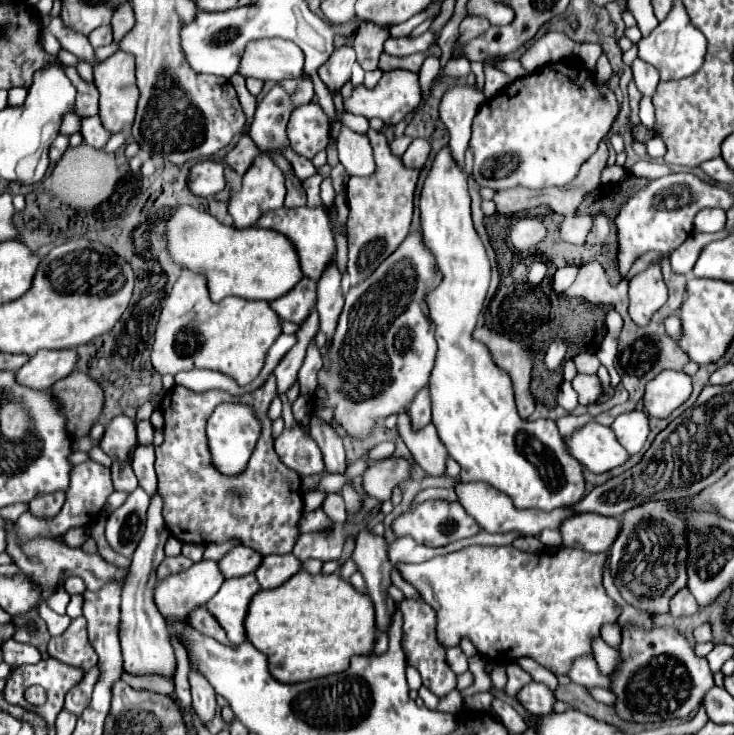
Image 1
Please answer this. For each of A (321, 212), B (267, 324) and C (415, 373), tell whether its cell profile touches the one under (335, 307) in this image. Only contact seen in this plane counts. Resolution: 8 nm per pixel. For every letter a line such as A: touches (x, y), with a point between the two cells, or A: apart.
A: touches (325, 270)
B: apart
C: touches (337, 319)

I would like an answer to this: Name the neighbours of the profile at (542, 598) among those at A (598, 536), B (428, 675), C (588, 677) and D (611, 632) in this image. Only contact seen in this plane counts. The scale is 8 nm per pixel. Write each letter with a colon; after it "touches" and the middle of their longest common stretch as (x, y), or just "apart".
A: touches (583, 550)
B: touches (436, 622)
C: touches (575, 659)
D: touches (604, 624)

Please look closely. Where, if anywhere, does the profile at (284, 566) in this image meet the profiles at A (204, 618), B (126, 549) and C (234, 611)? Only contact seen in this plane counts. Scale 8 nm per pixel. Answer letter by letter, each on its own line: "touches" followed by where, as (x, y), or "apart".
A: apart
B: apart
C: touches (257, 581)

